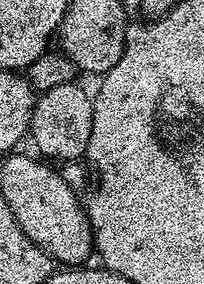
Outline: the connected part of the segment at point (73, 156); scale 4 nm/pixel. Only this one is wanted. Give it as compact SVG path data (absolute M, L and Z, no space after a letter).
M73 82L66 86L54 86L54 90L39 93L36 104L32 107L30 140L36 143L35 151L49 161L76 160L79 156L81 159L87 153L92 129L93 97L78 85L79 83Z

